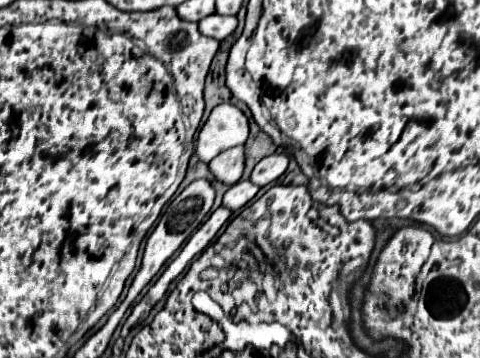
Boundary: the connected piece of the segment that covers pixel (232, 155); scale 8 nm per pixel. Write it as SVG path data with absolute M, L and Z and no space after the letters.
M235 146L221 152L209 162L209 168L215 174L215 178L221 180L223 184L231 186L239 182L245 168L245 146Z

